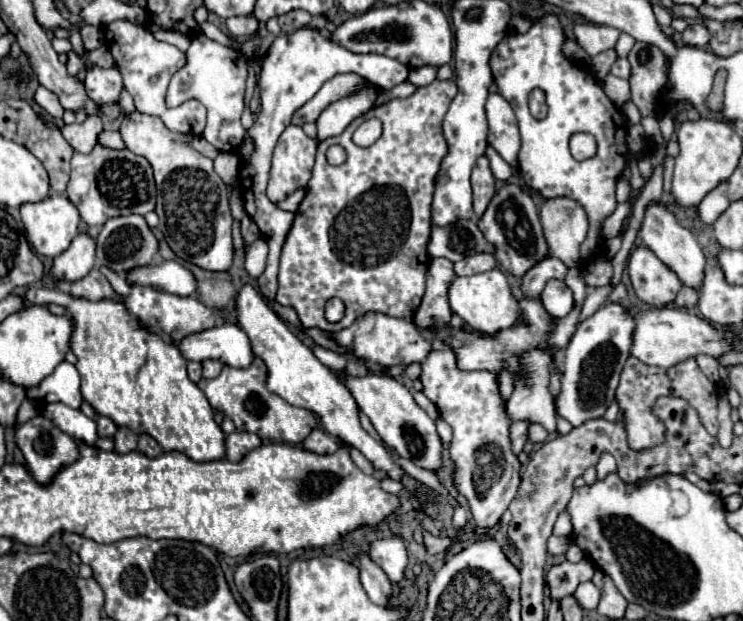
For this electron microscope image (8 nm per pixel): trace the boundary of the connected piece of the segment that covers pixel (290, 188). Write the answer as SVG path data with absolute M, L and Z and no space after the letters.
M292 125L280 135L272 157L272 171L268 183L268 197L274 203L284 201L296 189L306 187L316 155L316 141L310 139L302 127Z

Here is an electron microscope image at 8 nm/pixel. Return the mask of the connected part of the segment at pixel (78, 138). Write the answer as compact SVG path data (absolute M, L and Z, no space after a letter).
M90 115L86 117L86 121L82 123L72 123L72 125L64 125L60 127L60 133L64 135L64 139L80 153L90 153L92 147L98 141L100 131L104 129L100 115Z

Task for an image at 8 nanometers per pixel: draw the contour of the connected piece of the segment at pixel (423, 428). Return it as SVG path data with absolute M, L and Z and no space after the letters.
M370 373L366 377L348 377L344 375L346 387L350 387L350 393L354 395L358 407L370 417L374 429L378 435L394 447L404 459L410 459L414 465L428 469L428 471L440 471L442 469L442 441L436 431L434 419L428 417L428 413L416 405L412 393L396 379L388 375L376 375Z

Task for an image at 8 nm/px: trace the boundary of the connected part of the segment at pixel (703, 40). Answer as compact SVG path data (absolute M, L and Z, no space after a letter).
M696 21L696 23L688 25L688 29L682 33L682 41L690 43L694 47L706 47L710 41L710 33L702 21Z

